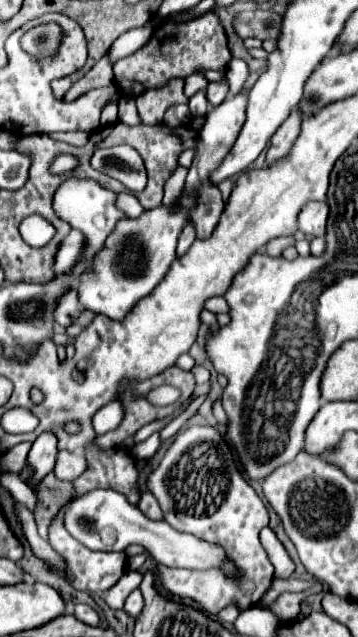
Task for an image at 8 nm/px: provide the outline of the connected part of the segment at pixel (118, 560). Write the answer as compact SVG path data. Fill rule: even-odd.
M61 506L59 512L55 514L53 522L49 524L49 542L53 544L53 548L57 552L61 552L61 556L65 556L67 566L69 566L69 576L71 576L71 586L83 592L91 592L91 594L99 594L99 592L107 592L109 588L113 588L119 578L125 574L127 570L127 554L125 552L93 552L89 548L85 548L81 542L77 542L63 526L63 514L65 508Z

